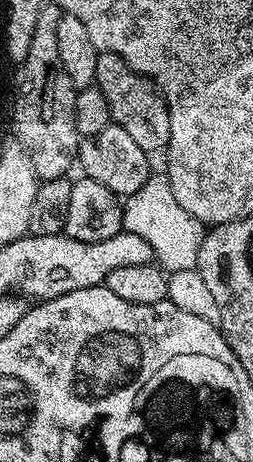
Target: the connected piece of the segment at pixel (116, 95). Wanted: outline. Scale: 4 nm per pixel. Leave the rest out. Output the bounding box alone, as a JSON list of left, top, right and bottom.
[94,52,169,155]

